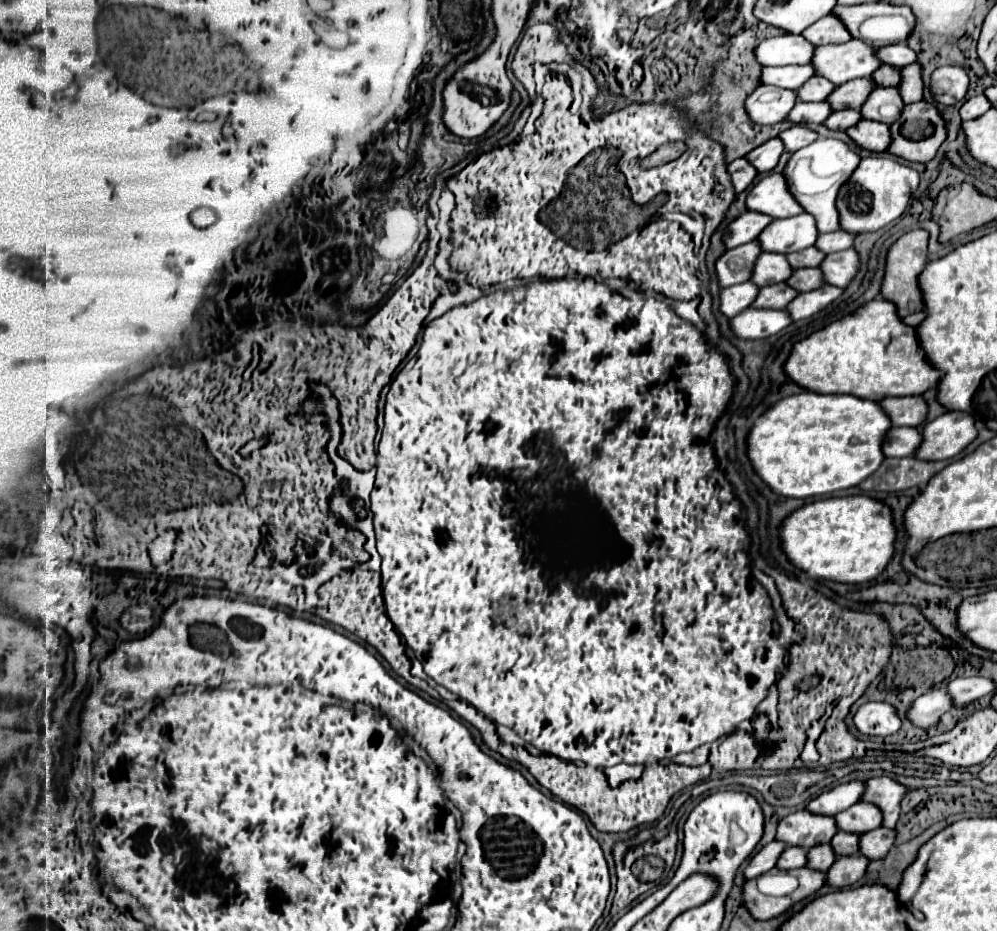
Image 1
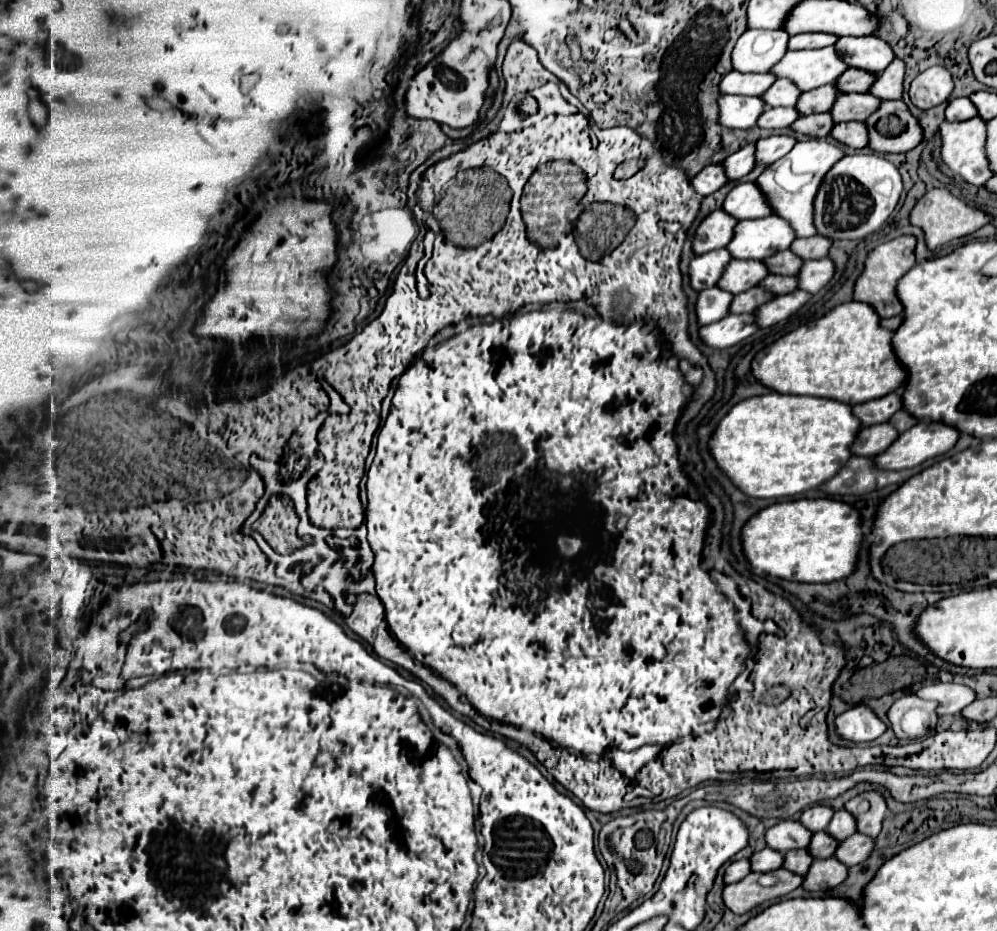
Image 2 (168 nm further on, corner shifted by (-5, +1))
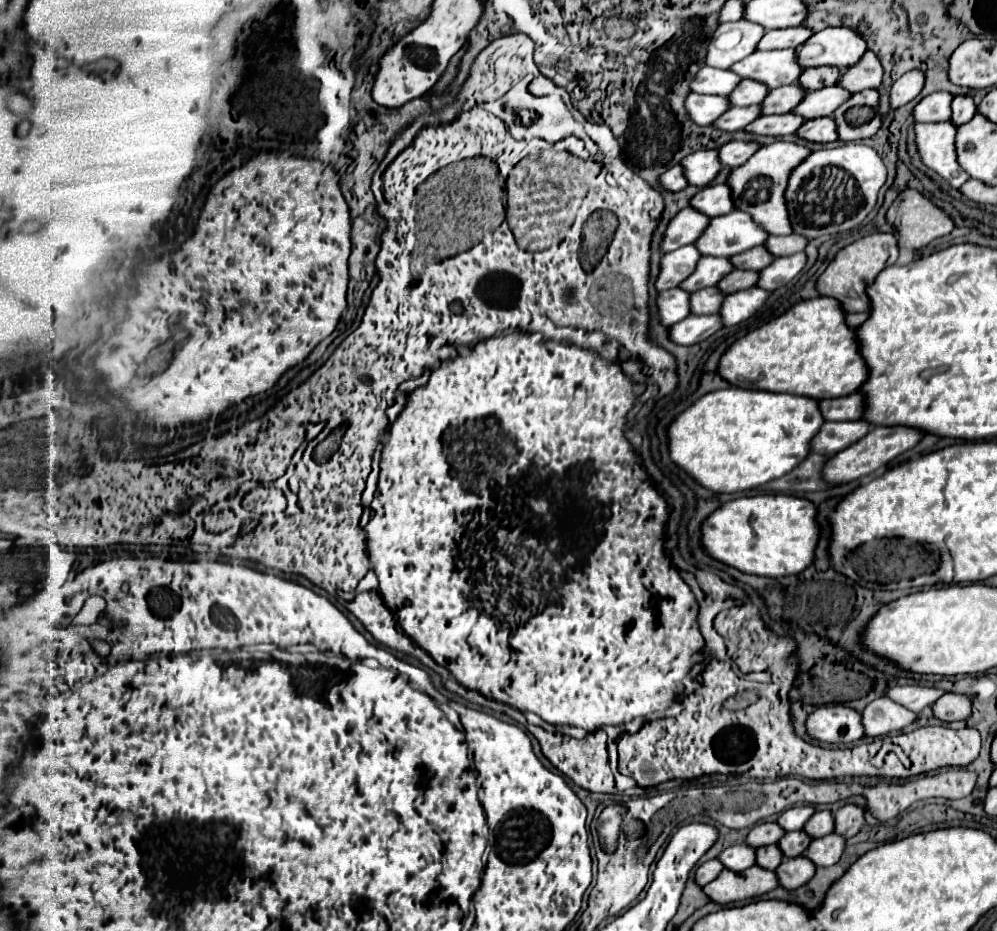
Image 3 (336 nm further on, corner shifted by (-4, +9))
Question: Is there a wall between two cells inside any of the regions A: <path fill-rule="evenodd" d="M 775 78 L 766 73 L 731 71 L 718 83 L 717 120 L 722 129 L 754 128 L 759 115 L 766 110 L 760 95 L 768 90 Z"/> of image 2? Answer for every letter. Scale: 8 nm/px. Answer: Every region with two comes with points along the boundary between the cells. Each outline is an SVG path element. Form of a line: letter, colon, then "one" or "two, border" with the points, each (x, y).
A: two, border (720, 95), (738, 94), (746, 96), (756, 95), (759, 97)

